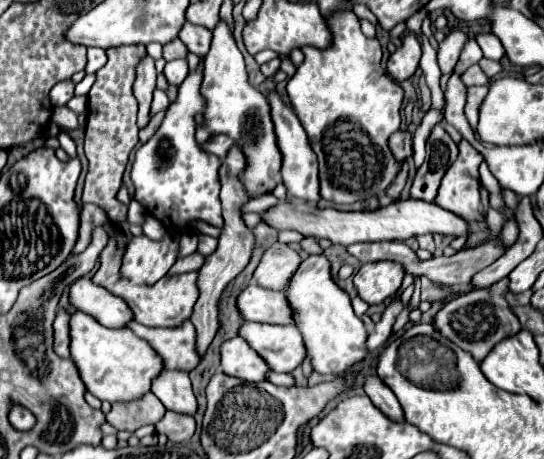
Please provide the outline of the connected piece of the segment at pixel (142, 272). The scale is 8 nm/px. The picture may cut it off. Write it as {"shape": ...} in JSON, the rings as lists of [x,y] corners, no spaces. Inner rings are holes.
{"shape":[[[168,234],[162,242],[154,242],[146,236],[132,238],[122,256],[120,276],[146,286],[156,284],[176,262],[178,238],[178,234]]]}

